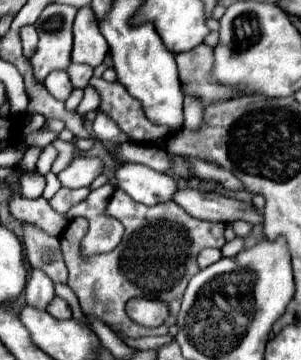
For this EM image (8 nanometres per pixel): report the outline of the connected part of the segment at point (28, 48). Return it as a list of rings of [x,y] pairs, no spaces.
[[[23,26],[23,30],[21,30],[21,40],[23,40],[23,56],[25,56],[27,60],[31,60],[31,56],[35,54],[37,42],[39,42],[35,26]]]

